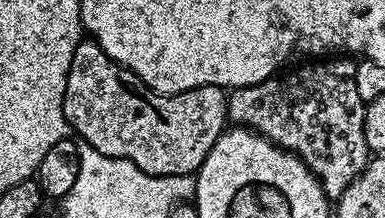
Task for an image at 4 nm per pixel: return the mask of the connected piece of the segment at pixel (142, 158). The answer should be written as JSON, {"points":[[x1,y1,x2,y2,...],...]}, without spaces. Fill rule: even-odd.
{"points":[[91,37,81,38,74,49,74,61,70,61,70,73,64,94,64,117,69,128,77,131,91,150,106,157,129,159,140,170,150,175,191,175,200,170,214,141,226,130,228,95,225,88,202,85,198,89,183,91,177,95,160,95,141,84,133,71,127,71,115,63]]}

